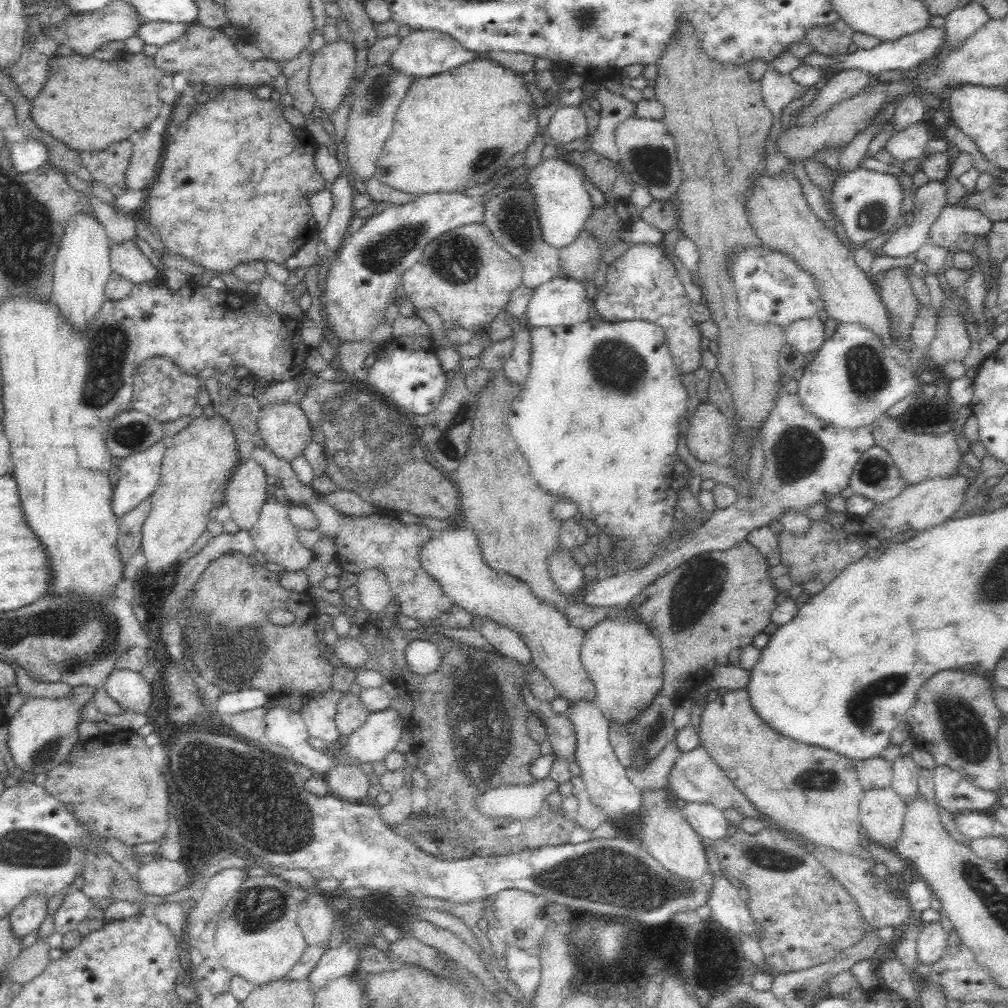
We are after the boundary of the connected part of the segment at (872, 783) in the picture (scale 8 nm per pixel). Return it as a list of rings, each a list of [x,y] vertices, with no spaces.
[[[880,757],[855,761],[855,769],[861,787],[866,790],[891,788],[892,763]]]

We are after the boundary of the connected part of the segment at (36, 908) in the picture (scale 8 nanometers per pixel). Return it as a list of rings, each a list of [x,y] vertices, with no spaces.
[[[32,894],[24,902],[12,909],[9,914],[9,929],[16,938],[23,939],[35,932],[47,916],[46,905],[50,904],[48,898]]]

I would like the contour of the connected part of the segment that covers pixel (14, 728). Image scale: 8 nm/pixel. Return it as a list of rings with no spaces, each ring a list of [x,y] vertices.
[[[88,686],[74,687],[70,700],[47,700],[33,698],[20,706],[20,709],[5,722],[8,729],[6,748],[14,761],[16,771],[30,776],[46,774],[70,754],[72,746],[79,740],[76,727],[80,724],[80,710],[92,696],[95,689]]]

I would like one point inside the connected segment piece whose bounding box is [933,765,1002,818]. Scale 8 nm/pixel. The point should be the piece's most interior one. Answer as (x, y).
(954, 794)

